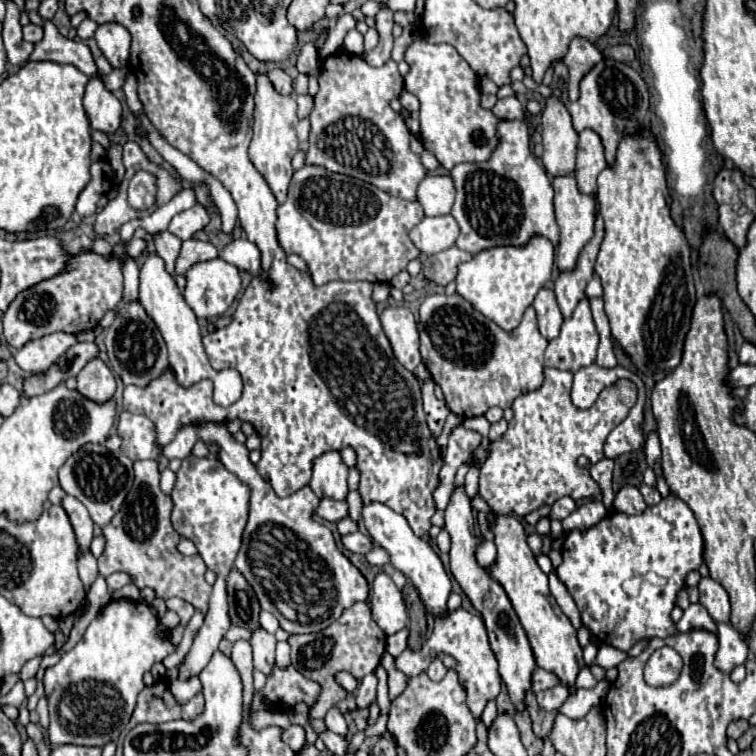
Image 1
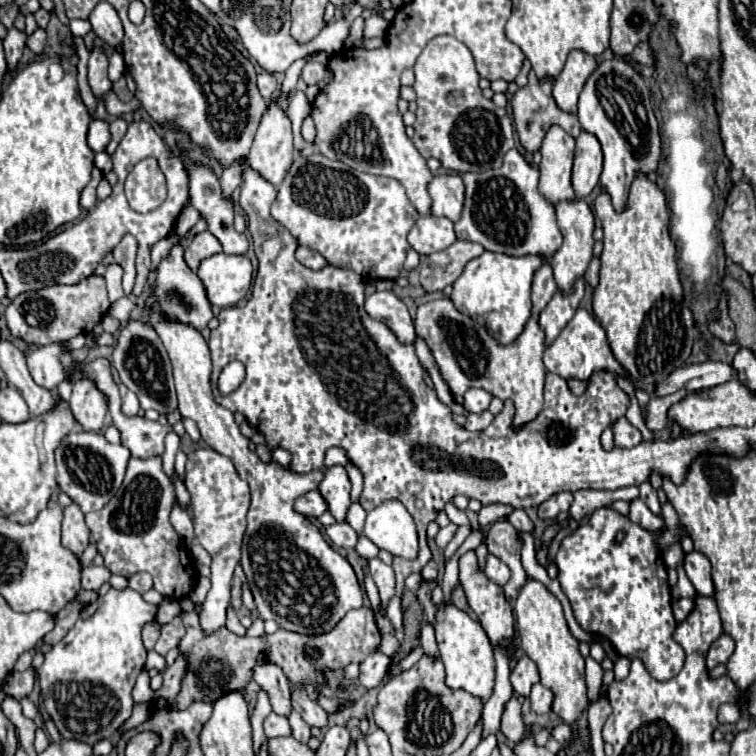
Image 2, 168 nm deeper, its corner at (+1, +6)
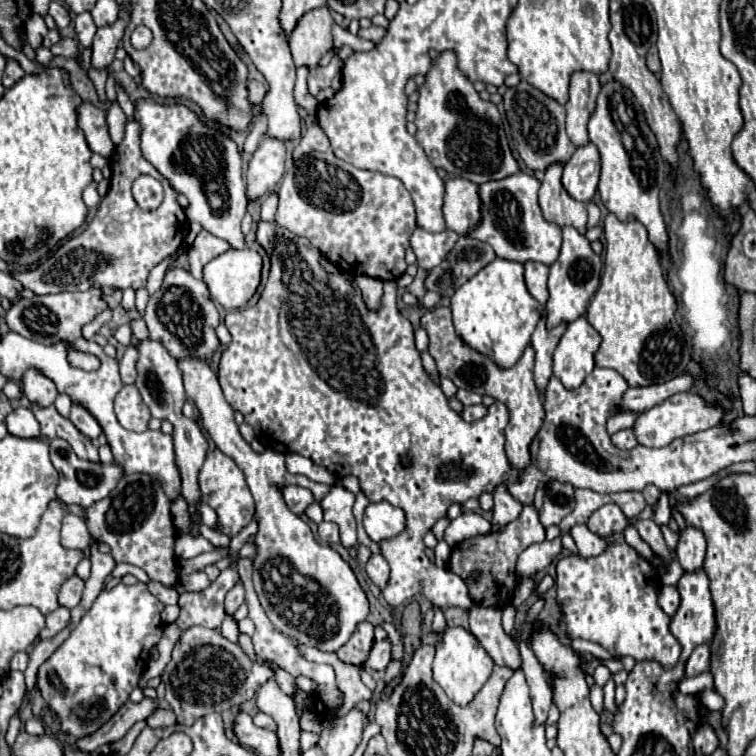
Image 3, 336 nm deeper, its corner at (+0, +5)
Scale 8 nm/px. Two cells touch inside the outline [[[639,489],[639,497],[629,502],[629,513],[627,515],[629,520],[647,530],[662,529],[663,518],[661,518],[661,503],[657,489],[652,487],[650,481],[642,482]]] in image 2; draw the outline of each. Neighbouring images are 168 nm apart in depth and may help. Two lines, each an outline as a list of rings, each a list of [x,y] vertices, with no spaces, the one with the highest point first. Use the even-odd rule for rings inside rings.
[[[650,481],[642,482],[642,484],[639,485],[639,489],[640,499],[647,504],[648,508],[650,508],[653,514],[655,514],[656,516],[661,516],[661,503],[658,498],[657,489],[652,487]]]
[[[640,497],[629,502],[629,513],[627,516],[631,522],[643,526],[647,530],[656,531],[663,527],[663,518],[653,514]]]

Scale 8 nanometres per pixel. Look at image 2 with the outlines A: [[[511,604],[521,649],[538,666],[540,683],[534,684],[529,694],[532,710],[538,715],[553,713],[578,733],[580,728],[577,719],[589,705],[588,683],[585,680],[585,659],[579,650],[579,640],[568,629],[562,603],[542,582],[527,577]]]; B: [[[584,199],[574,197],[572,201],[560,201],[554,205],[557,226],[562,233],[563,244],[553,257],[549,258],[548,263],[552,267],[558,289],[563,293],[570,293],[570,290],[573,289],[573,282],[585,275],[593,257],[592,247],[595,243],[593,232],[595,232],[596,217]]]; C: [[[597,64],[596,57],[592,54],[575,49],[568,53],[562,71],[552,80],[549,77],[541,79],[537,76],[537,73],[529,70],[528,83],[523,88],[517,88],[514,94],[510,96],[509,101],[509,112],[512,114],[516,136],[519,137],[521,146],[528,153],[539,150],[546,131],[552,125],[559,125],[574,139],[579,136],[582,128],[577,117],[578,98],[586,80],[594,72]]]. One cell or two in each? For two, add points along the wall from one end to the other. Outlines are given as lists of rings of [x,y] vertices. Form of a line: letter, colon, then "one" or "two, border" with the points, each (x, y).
A: two, border (540, 683), (553, 693), (552, 712)
B: one
C: two, border (552, 80), (551, 91), (554, 101), (565, 111), (576, 113)

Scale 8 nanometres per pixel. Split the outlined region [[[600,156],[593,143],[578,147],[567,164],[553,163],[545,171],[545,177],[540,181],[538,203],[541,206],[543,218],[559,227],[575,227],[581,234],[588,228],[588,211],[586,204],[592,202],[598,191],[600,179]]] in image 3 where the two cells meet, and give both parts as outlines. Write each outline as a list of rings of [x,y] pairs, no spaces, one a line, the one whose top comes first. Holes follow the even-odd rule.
[[[593,143],[578,147],[567,164],[564,164],[561,184],[573,199],[587,204],[598,191],[600,156]]]
[[[553,163],[540,181],[538,203],[543,218],[559,227],[575,227],[581,234],[588,228],[588,211],[585,203],[576,201],[561,184],[564,164]]]

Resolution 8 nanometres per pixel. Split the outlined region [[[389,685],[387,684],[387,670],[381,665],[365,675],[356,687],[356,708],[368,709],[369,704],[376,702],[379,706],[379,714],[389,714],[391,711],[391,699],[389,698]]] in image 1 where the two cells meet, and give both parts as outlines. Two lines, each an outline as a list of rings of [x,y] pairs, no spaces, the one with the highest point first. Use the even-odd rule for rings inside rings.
[[[381,665],[377,667],[375,671],[375,676],[377,676],[377,698],[376,704],[379,706],[379,714],[389,714],[391,711],[391,699],[389,698],[389,685],[387,684],[387,670],[383,668]]]
[[[375,671],[365,675],[356,687],[356,708],[358,710],[368,709],[369,704],[377,698],[377,676]]]

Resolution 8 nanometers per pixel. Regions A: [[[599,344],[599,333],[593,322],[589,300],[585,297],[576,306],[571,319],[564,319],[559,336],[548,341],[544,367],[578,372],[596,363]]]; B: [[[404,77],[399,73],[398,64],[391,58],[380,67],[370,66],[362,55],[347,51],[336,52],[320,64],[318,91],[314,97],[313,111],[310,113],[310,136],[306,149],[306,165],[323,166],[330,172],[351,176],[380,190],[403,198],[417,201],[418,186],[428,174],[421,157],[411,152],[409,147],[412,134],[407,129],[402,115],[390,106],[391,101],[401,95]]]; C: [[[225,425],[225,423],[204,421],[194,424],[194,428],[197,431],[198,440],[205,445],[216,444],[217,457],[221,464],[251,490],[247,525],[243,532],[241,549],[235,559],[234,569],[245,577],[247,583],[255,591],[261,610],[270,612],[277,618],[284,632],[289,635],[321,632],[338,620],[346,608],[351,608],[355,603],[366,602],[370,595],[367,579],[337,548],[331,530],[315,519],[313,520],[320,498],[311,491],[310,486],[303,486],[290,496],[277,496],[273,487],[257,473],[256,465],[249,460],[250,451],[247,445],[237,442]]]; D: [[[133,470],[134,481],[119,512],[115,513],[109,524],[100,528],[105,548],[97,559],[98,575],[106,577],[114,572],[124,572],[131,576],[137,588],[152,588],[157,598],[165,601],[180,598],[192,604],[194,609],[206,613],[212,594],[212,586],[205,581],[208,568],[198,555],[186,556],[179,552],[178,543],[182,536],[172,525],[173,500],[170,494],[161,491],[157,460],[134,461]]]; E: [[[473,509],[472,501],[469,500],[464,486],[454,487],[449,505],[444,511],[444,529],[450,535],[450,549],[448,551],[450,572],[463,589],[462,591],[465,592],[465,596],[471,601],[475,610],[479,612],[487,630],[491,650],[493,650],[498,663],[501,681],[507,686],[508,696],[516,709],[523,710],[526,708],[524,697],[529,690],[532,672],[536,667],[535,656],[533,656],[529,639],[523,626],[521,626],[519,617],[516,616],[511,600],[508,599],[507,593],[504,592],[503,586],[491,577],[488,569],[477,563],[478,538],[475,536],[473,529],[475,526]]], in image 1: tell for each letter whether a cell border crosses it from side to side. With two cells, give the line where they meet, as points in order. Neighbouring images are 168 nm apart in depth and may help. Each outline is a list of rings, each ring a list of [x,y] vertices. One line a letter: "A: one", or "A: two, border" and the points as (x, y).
A: one
B: one
C: one
D: one
E: one

